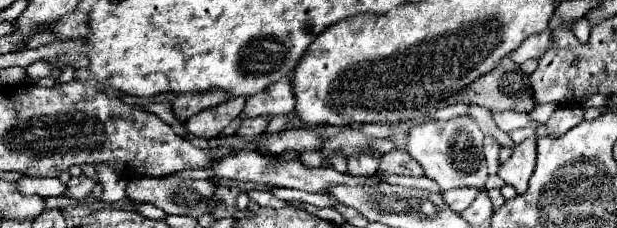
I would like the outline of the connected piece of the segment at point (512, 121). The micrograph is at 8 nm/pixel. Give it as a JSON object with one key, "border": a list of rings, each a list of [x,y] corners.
{"border":[[[503,110],[503,112],[495,112],[493,114],[495,124],[503,130],[503,132],[513,132],[519,128],[537,128],[539,122],[531,120],[527,114],[523,112],[515,112],[515,110]]]}

